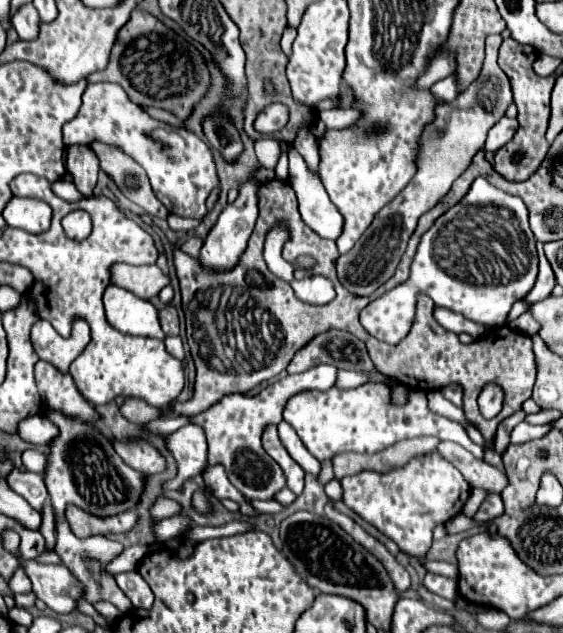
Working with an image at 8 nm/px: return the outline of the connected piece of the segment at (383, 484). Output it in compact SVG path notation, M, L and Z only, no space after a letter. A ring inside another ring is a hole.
M436 451L430 455L412 459L402 469L390 473L362 471L340 479L344 487L344 503L356 511L362 519L372 523L378 531L388 535L404 553L417 557L425 564L423 567L432 573L457 578L456 565L446 562L428 561L425 555L432 545L432 531L438 523L446 523L456 517L466 499L470 497L470 485L458 473L454 465L448 465Z

